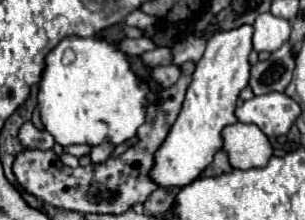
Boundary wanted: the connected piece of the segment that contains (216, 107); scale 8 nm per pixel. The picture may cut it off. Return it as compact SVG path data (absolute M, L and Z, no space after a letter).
M240 25L240 29L218 31L208 41L202 59L196 63L196 71L192 75L192 83L188 85L182 111L172 125L166 141L156 151L156 161L150 177L160 187L188 185L212 163L212 157L222 149L222 129L238 121L234 113L236 101L240 91L248 85L248 55L252 51L252 31L252 25Z

